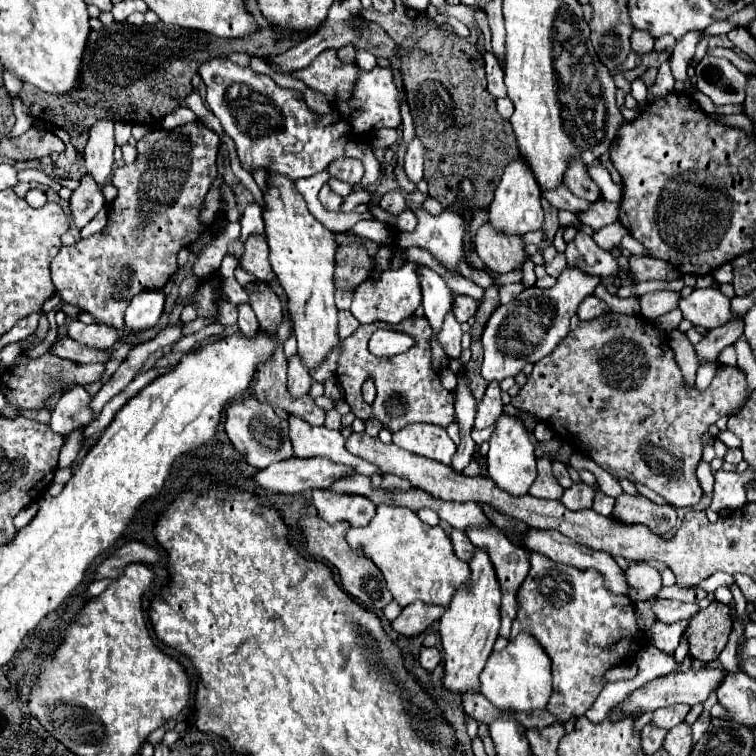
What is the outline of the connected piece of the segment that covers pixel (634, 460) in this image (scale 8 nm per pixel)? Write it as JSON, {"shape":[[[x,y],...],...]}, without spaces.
{"shape":[[[608,312],[608,314],[600,316],[600,318],[594,318],[594,320],[588,320],[588,322],[580,322],[580,326],[574,332],[570,332],[566,338],[562,338],[562,342],[558,342],[558,346],[552,350],[552,354],[548,354],[540,362],[536,362],[534,364],[534,370],[530,372],[530,376],[526,380],[526,384],[520,388],[520,392],[516,394],[516,398],[512,398],[512,404],[518,410],[524,410],[524,412],[532,414],[536,420],[548,422],[552,426],[552,430],[566,444],[570,444],[572,448],[588,454],[598,466],[602,466],[604,470],[608,470],[616,480],[626,478],[632,484],[644,484],[650,490],[654,490],[656,494],[660,494],[662,498],[666,498],[668,504],[672,504],[676,508],[688,508],[688,506],[698,504],[698,500],[702,496],[702,488],[698,486],[698,480],[696,480],[696,466],[698,466],[700,456],[702,456],[702,444],[700,444],[702,434],[706,434],[708,428],[718,418],[726,416],[732,410],[742,408],[746,404],[746,398],[748,398],[748,392],[746,392],[746,376],[736,366],[718,366],[718,372],[716,372],[712,384],[706,390],[698,390],[698,388],[684,386],[684,376],[682,376],[680,366],[674,360],[674,352],[672,352],[672,348],[668,344],[668,336],[660,328],[656,328],[650,320],[644,322],[640,316],[626,316],[626,314]]]}

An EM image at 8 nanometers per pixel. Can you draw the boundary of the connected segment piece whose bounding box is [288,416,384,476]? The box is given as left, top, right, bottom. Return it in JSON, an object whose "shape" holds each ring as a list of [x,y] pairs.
{"shape":[[[288,416],[288,426],[290,426],[288,436],[294,446],[294,456],[298,456],[298,458],[326,456],[332,462],[352,466],[358,474],[384,476],[384,472],[378,466],[364,462],[362,458],[356,458],[354,454],[350,454],[344,448],[344,438],[338,430],[328,430],[324,426],[310,426],[308,422],[304,422],[298,416]]]}

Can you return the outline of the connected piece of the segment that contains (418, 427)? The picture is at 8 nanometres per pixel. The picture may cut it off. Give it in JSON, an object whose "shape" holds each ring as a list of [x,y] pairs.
{"shape":[[[408,424],[392,434],[392,442],[412,454],[450,464],[456,444],[446,434],[446,428],[436,424]]]}

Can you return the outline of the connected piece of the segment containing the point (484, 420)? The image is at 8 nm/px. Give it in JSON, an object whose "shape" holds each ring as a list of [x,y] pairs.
{"shape":[[[490,382],[486,392],[484,392],[484,398],[482,402],[478,404],[478,414],[476,414],[476,424],[474,428],[482,430],[486,426],[492,426],[498,416],[502,414],[502,400],[500,400],[500,388],[498,388],[498,382]]]}

